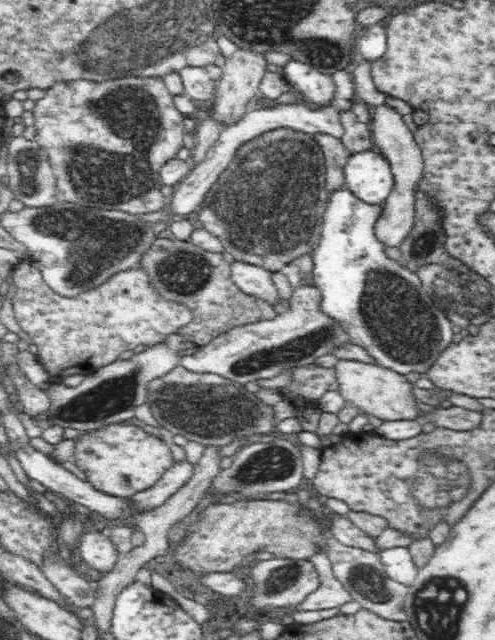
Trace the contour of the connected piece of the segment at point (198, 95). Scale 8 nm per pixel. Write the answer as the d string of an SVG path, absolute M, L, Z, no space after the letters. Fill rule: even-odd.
M191 65L178 72L182 85L184 86L183 94L193 101L203 101L206 104L212 102L215 98L214 91L217 84L210 76L204 66Z

